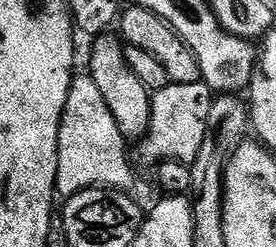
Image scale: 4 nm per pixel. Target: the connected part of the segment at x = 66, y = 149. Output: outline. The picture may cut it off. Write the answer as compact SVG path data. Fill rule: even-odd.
M80 72L73 77L72 87L66 96L66 108L62 112L62 120L58 128L58 172L56 173L56 192L61 199L73 198L83 190L123 190L131 191L132 162L128 159L126 139L118 132L118 123L102 97L98 84L94 84L92 75Z

